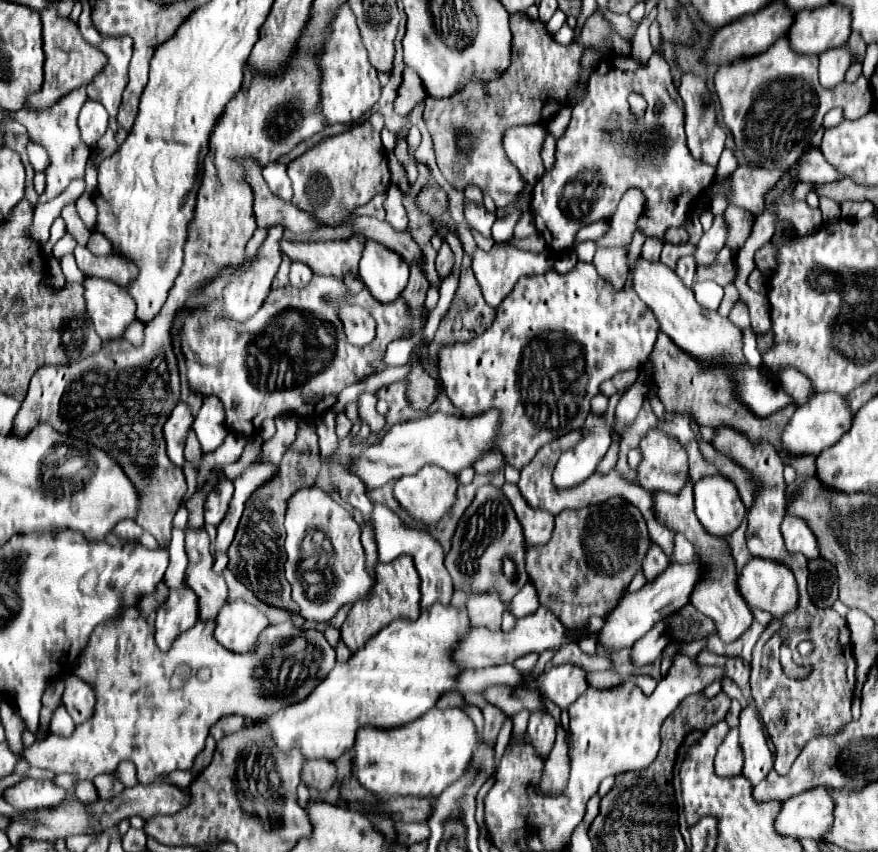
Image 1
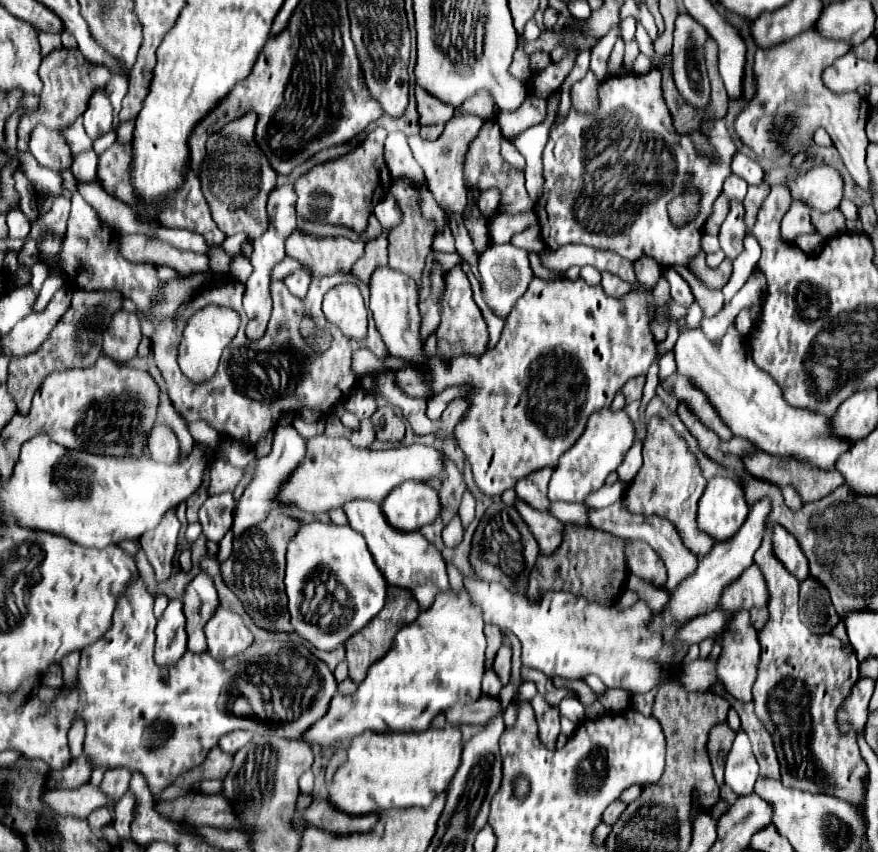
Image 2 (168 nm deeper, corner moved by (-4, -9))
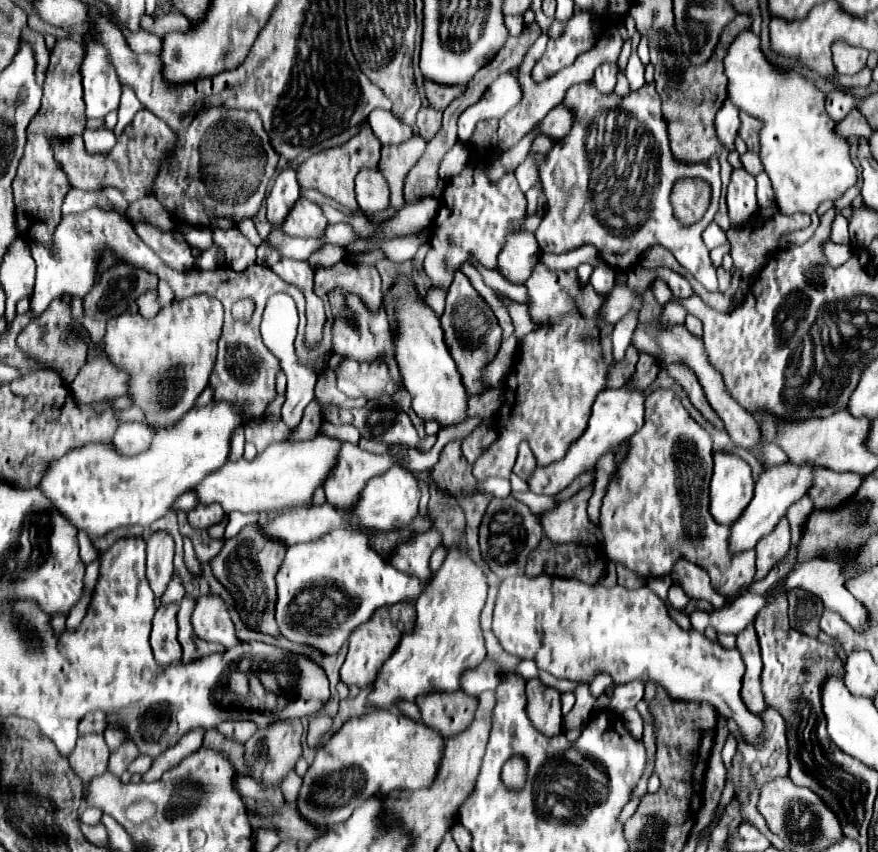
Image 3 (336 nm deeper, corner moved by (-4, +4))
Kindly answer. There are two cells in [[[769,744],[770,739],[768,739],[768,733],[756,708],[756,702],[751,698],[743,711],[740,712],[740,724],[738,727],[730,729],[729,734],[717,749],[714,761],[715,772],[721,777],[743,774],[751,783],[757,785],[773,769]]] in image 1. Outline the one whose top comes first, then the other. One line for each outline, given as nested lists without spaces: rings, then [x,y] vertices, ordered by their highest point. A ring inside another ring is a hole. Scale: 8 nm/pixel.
[[[754,699],[748,701],[740,712],[739,747],[744,756],[742,774],[757,785],[773,769],[770,739],[760,718]]]
[[[739,727],[730,729],[729,734],[717,749],[714,767],[718,776],[732,777],[742,774],[744,756],[739,747],[739,734]]]

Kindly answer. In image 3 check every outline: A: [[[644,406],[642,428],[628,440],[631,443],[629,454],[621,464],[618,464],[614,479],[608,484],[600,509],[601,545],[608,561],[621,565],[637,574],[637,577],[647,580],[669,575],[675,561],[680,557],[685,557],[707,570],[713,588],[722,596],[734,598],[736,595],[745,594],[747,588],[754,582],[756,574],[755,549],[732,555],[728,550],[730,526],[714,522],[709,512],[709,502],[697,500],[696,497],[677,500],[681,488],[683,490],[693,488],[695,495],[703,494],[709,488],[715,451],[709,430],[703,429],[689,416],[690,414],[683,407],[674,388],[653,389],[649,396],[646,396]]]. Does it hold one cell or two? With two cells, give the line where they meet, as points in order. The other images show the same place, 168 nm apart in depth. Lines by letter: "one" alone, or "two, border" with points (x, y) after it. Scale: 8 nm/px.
A: one

